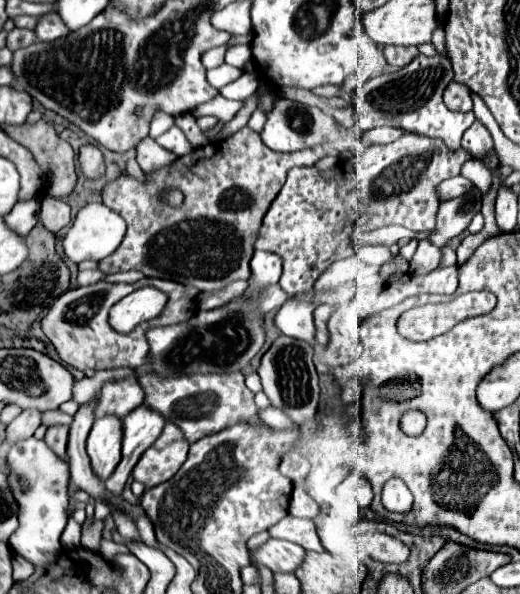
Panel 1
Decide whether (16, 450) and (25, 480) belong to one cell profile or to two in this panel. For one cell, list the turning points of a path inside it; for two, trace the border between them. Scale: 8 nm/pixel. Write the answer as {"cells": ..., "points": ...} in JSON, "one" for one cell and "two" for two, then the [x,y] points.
{"cells":"one","points":[[25,465]]}

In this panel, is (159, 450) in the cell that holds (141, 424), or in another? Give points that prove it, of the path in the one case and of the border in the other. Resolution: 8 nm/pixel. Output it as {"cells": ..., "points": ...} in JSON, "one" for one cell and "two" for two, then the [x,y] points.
{"cells":"two","points":[[131,477],[132,469],[139,462],[143,452],[159,438],[166,421]]}

